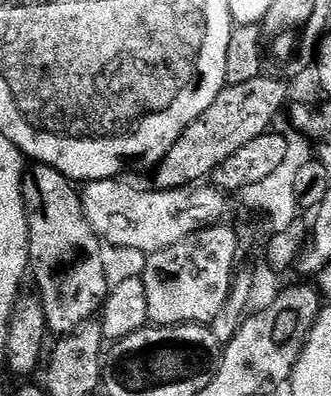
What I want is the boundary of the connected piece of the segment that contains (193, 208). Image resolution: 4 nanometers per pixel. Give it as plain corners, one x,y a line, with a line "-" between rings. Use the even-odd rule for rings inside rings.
122,179
89,182
80,196
84,215
99,242
118,249
135,249
141,255
152,254
198,229
221,222
228,200
223,190
210,183
184,189
137,189
134,185
125,185

